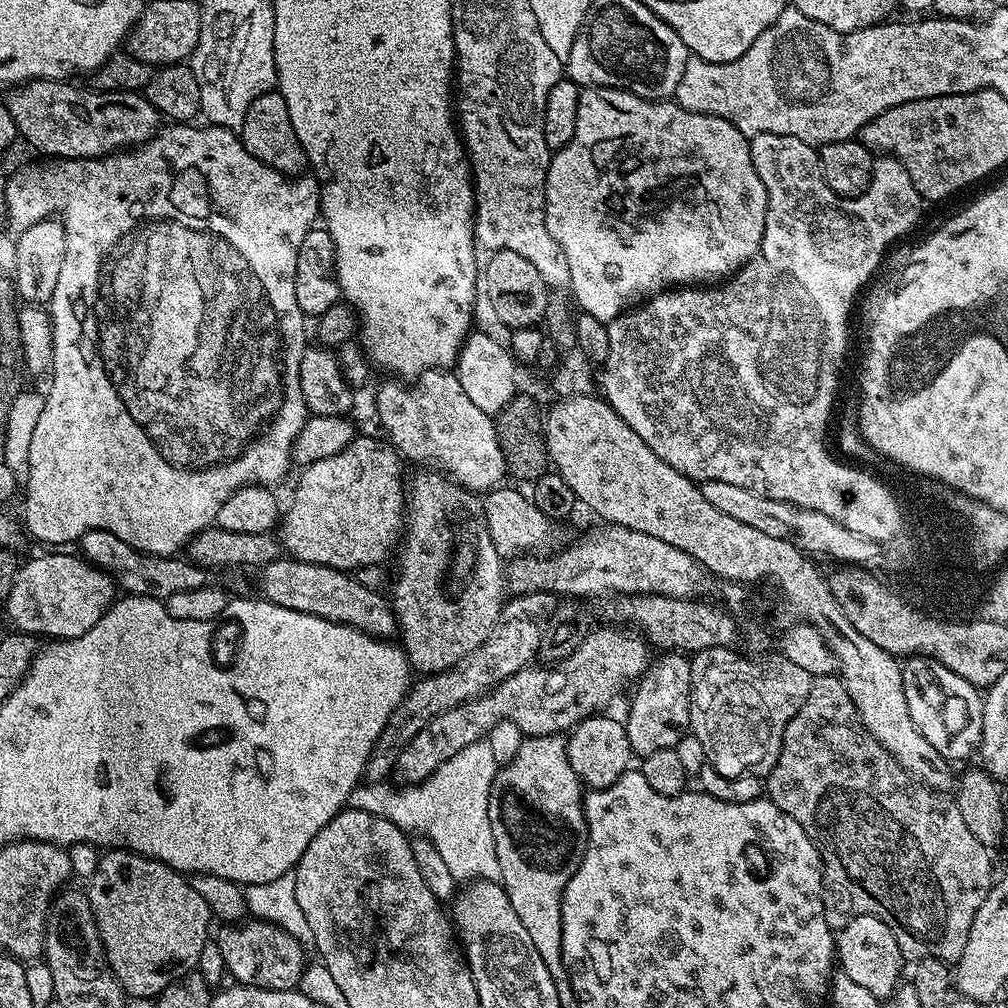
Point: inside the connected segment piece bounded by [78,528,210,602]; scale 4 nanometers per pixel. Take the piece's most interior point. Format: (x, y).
(141, 574)

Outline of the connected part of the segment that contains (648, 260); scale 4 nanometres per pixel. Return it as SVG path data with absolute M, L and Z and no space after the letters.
M581 87L578 126L574 130L574 138L570 138L568 145L553 155L548 164L544 187L546 230L550 230L554 242L562 246L562 254L566 254L566 262L570 262L571 299L578 305L580 312L594 314L594 318L605 322L677 286L712 286L735 276L745 264L752 261L754 254L758 254L766 226L767 209L766 186L762 186L762 178L758 178L758 170L754 170L749 137L743 136L730 122L717 116L691 112L671 99L638 98L638 94L621 88Z

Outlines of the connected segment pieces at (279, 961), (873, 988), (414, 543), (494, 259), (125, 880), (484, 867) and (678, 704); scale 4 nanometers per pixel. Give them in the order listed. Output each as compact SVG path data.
M255 918L243 922L224 924L221 932L214 936L218 950L222 950L224 966L229 977L237 985L249 988L265 988L275 992L291 992L300 983L306 967L305 945L284 929L270 921Z
M853 916L840 930L840 936L838 932L835 941L839 967L840 964L844 967L841 968L843 975L848 976L850 982L858 982L858 986L870 990L877 1000L884 1001L901 983L900 967L906 963L890 926L886 926L886 922L877 916Z
M420 470L406 488L406 531L398 556L399 552L400 573L392 584L390 603L399 635L404 635L404 653L417 673L445 672L486 642L506 603L506 564L491 541L485 501L439 470Z
M514 250L493 252L482 264L482 296L492 307L491 315L501 320L509 328L535 328L546 314L546 302L550 289L542 282L542 274L526 258L514 254Z
M108 850L99 857L97 869L94 870L91 879L87 881L86 891L88 901L92 907L92 913L96 919L96 925L100 931L100 937L104 943L104 956L108 959L108 967L112 969L112 973L115 974L120 987L124 989L129 997L154 998L162 990L166 990L166 986L170 986L170 982L174 982L179 976L185 976L187 972L195 969L198 962L198 954L202 954L202 946L210 939L208 923L213 923L214 917L206 906L206 898L202 898L202 894L198 894L198 890L194 890L194 886L176 869L171 868L170 865L164 864L160 860L152 860L149 856L140 856L137 852Z
M482 739L458 751L458 754L454 754L437 772L420 784L401 787L401 792L395 792L388 782L361 783L360 787L350 794L347 807L357 808L359 812L369 812L375 816L384 816L406 834L419 833L423 839L432 843L438 854L442 854L446 867L449 868L450 874L454 874L457 882L496 882L500 880L500 871L498 854L494 850L494 834L490 830L488 801L493 799L497 775L498 765L494 753L487 739Z
M664 654L661 660L651 665L635 685L632 705L628 708L628 720L623 721L630 746L637 757L654 754L654 750L676 748L690 725L690 682L692 661L684 654Z

